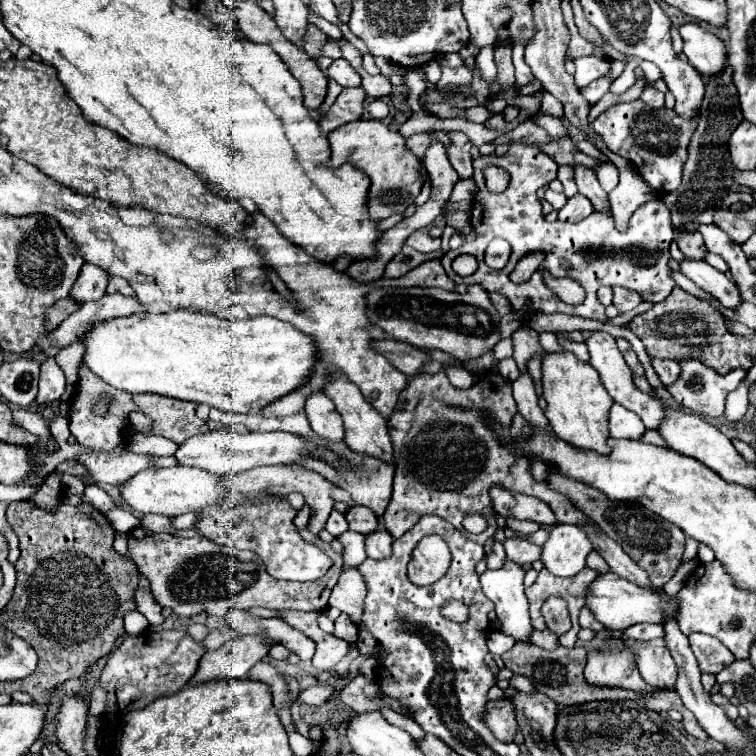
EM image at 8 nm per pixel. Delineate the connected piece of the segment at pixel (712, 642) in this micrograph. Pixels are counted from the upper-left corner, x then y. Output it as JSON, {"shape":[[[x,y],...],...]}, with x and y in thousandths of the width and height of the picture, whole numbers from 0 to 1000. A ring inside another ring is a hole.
{"shape":[[[913,839],[913,854],[929,889],[950,892],[971,873],[971,865],[947,844],[937,839]]]}

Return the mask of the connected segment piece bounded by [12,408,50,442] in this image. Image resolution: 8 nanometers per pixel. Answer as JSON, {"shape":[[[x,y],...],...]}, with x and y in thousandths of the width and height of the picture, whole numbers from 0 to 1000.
{"shape":[[[19,540],[16,545],[19,545],[19,556],[21,556],[29,566],[34,566],[34,569],[42,571],[42,574],[48,574],[48,577],[56,579],[58,585],[63,585],[66,569],[63,569],[63,561],[61,561],[61,556],[58,556],[56,550],[50,550],[48,545],[40,545],[40,542],[29,542],[29,540]]]}

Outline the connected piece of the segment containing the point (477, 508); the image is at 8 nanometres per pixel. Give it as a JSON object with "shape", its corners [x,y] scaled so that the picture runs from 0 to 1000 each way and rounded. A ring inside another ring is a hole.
{"shape":[[[587,489],[577,492],[577,495],[556,495],[556,497],[545,497],[540,511],[534,513],[534,519],[529,521],[524,545],[513,553],[513,574],[521,590],[521,611],[524,611],[524,630],[521,630],[521,651],[519,651],[519,661],[508,677],[508,696],[516,704],[516,709],[524,714],[529,709],[534,709],[550,690],[556,683],[561,680],[574,680],[582,683],[587,688],[593,688],[601,698],[606,698],[619,714],[627,714],[632,720],[640,720],[648,709],[653,709],[656,704],[656,690],[651,685],[651,664],[646,656],[646,648],[651,640],[664,640],[672,648],[683,648],[690,653],[701,653],[709,656],[714,661],[720,661],[730,677],[735,680],[738,690],[757,690],[757,693],[783,693],[786,698],[791,698],[791,693],[786,688],[780,688],[778,683],[772,683],[759,667],[754,667],[746,656],[741,656],[738,651],[728,648],[722,638],[709,638],[704,632],[701,624],[701,614],[696,606],[690,606],[688,601],[677,601],[672,593],[667,593],[656,577],[651,577],[651,571],[635,558],[635,548],[630,548],[630,542],[643,540],[651,542],[653,550],[659,550],[659,556],[667,561],[667,566],[675,563],[677,550],[683,545],[683,532],[677,526],[677,513],[675,508],[659,495],[653,492],[648,497],[651,503],[646,503],[643,508],[627,508],[616,516],[603,513],[595,508],[593,497]],[[622,680],[640,680],[646,685],[646,698],[638,706],[622,706],[614,701],[611,688]]]}

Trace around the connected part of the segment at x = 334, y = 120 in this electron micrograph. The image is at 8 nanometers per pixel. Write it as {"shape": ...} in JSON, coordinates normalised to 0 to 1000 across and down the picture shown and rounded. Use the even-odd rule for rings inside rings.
{"shape":[[[455,116],[444,130],[444,135],[439,138],[439,146],[423,151],[421,167],[426,169],[426,175],[434,177],[458,161],[474,159],[481,148],[481,130],[484,130],[481,116],[460,116],[460,119]]]}

